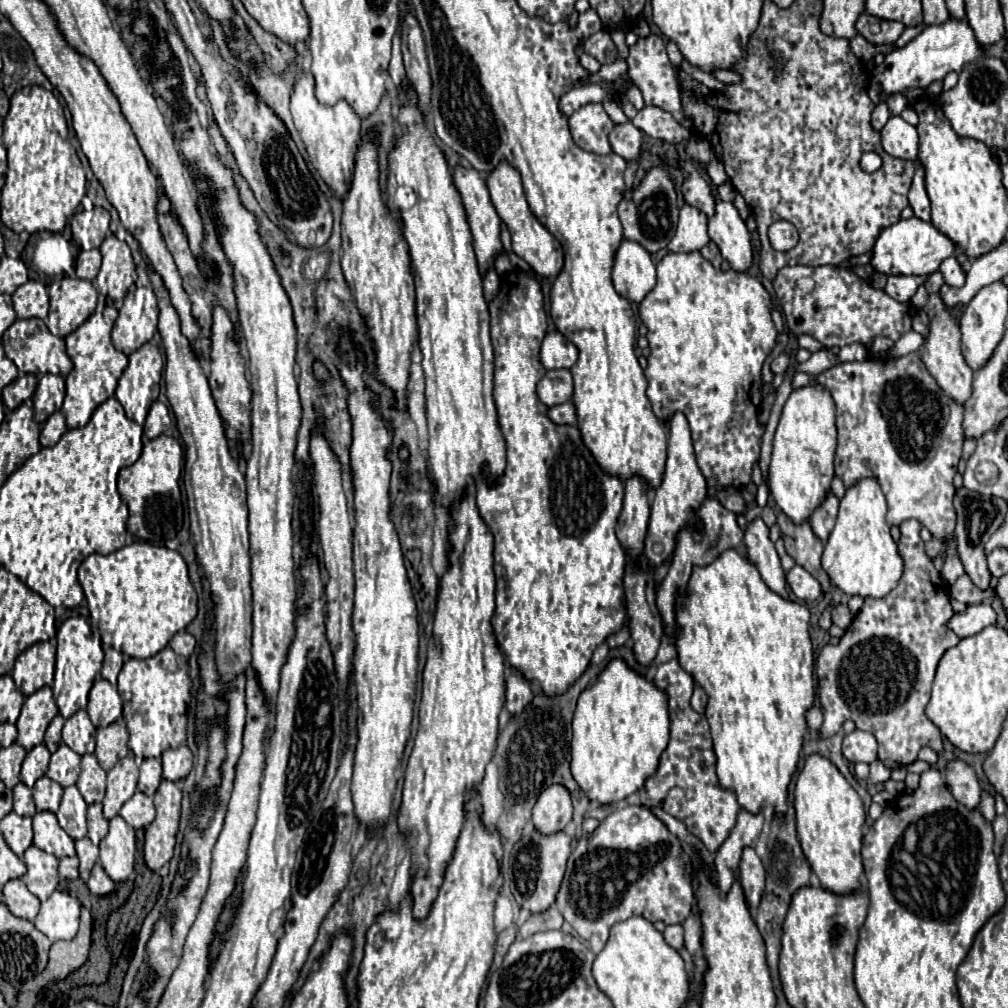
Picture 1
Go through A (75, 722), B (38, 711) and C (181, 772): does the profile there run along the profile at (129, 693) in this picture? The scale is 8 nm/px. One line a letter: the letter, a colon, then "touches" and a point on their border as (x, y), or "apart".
A: apart
B: apart
C: touches (172, 748)

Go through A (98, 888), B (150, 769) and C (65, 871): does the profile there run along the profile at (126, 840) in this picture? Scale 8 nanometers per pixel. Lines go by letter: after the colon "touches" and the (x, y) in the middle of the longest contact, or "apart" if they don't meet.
A: touches (107, 873)
B: apart
C: apart

